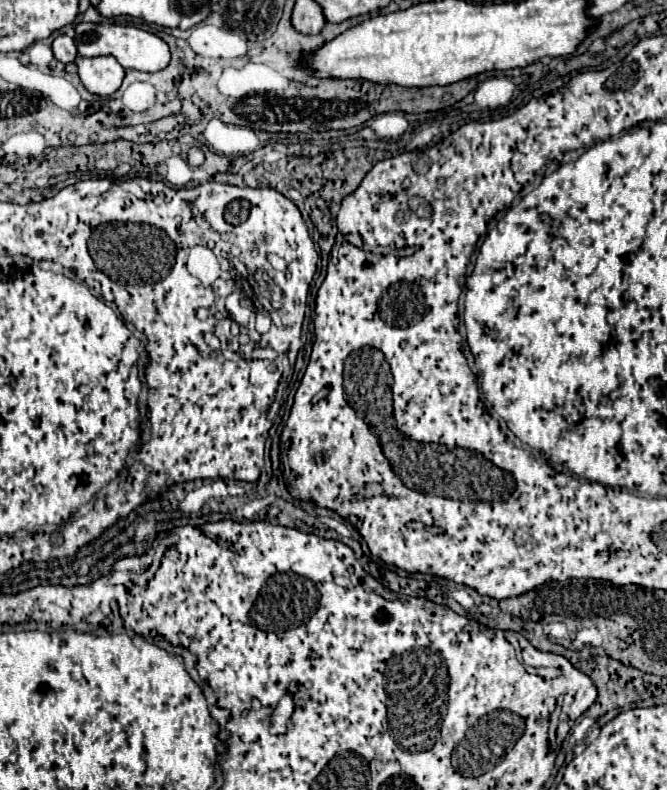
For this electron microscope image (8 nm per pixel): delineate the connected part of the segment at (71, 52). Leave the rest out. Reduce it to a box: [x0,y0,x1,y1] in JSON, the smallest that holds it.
[53,35,77,63]

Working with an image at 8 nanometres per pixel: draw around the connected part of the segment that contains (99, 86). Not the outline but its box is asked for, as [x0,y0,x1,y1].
[77,55,125,97]

